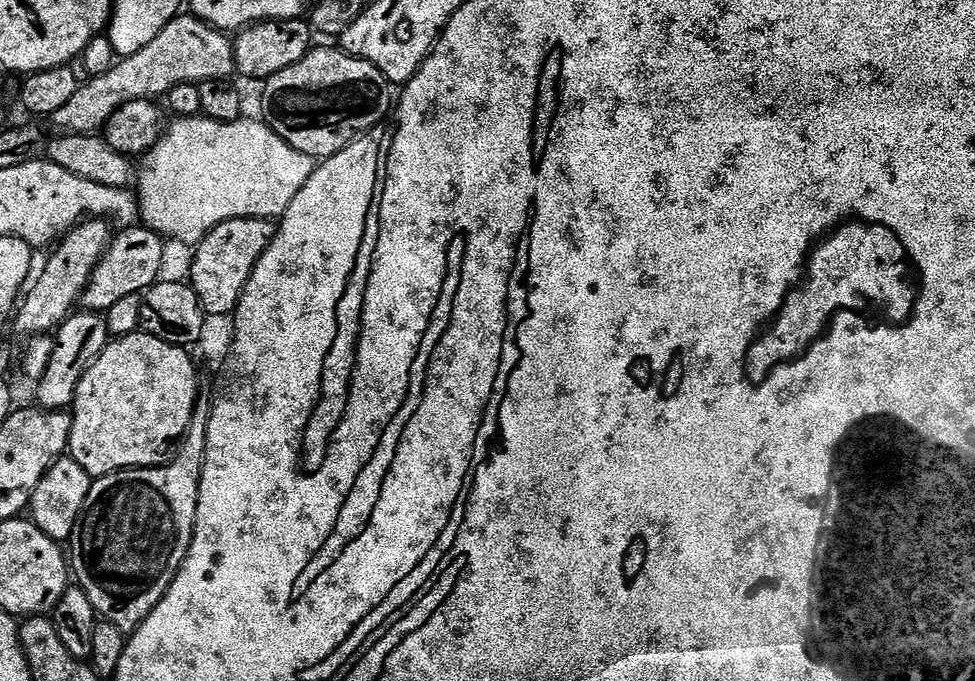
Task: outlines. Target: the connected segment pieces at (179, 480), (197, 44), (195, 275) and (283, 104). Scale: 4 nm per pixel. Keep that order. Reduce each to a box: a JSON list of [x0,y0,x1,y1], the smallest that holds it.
[[70,394,212,634],[50,14,236,134],[190,218,276,316],[262,46,394,162]]

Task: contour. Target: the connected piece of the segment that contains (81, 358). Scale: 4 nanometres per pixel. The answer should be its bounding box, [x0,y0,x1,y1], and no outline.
[35,310,110,410]

